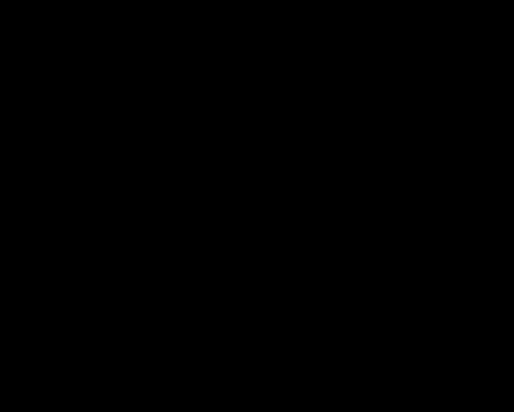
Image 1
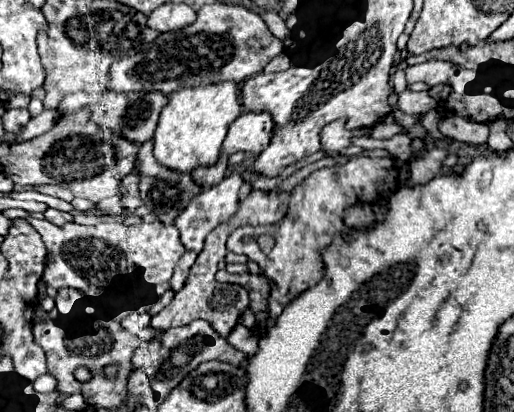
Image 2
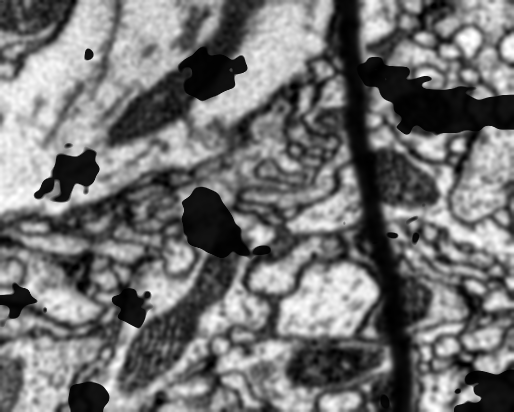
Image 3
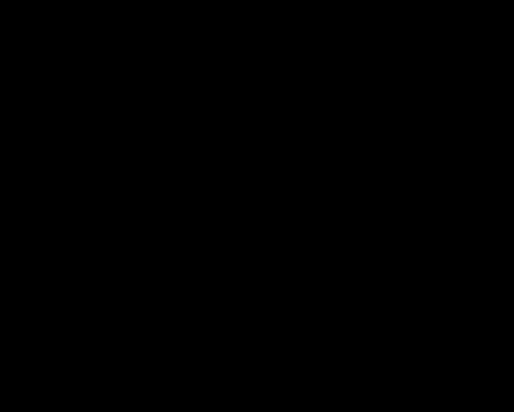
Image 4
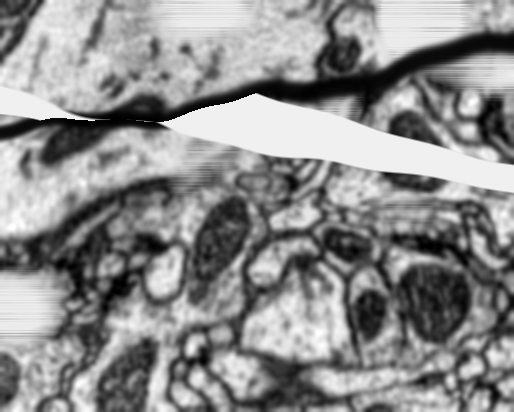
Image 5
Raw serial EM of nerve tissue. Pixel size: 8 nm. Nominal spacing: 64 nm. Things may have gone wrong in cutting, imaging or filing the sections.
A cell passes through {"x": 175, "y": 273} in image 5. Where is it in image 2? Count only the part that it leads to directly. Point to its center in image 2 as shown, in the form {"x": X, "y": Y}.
{"x": 335, "y": 138}

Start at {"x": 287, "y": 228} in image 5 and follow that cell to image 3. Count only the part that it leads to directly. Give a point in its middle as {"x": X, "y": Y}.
{"x": 347, "y": 208}

